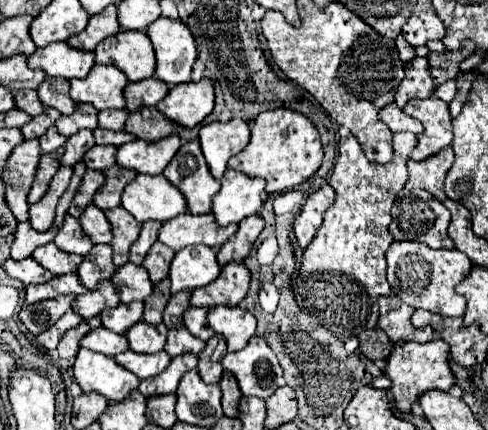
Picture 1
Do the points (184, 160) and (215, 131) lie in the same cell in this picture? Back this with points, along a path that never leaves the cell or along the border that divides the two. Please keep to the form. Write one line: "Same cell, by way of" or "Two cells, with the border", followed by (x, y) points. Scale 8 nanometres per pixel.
Two cells, with the border (198, 139), (200, 141), (200, 146), (204, 158), (208, 163), (209, 171), (212, 173), (212, 176), (216, 178), (216, 180), (220, 181)

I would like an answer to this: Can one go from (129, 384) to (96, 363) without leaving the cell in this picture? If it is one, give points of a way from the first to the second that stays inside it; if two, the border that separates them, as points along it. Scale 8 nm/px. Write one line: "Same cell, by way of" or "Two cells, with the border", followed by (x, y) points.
Same cell, by way of (129, 382)

